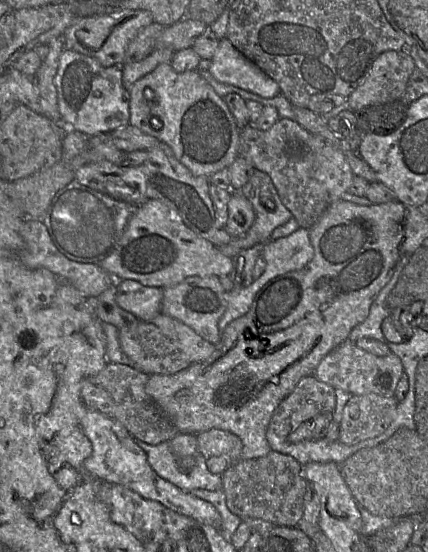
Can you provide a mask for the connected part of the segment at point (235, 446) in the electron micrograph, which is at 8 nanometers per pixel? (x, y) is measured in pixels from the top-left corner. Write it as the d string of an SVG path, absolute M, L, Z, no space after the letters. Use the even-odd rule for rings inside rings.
M210 429L196 435L198 453L205 459L212 456L225 456L230 464L239 460L243 444L235 434L219 429Z

